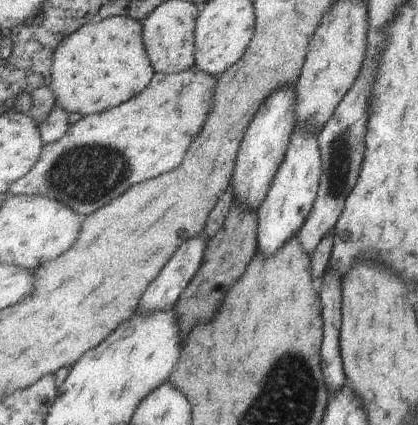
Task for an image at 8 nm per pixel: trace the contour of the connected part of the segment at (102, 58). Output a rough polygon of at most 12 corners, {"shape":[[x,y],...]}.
{"shape":[[94,21],[54,54],[56,103],[117,108],[155,77],[143,24]]}

